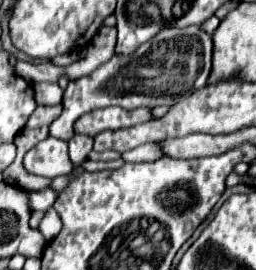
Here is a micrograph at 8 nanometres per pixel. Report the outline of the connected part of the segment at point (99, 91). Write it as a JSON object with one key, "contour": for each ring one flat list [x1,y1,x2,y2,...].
{"contour":[[200,26,188,28,164,28,146,44,142,44,134,54,120,56,114,54,106,64,98,66,92,74,70,80,62,98,62,114,52,122,50,136,60,140,70,140,74,136,72,124,86,112,120,106,124,110,140,106,162,106,176,104,178,100,192,94,196,88,208,82,212,70,212,38]]}

